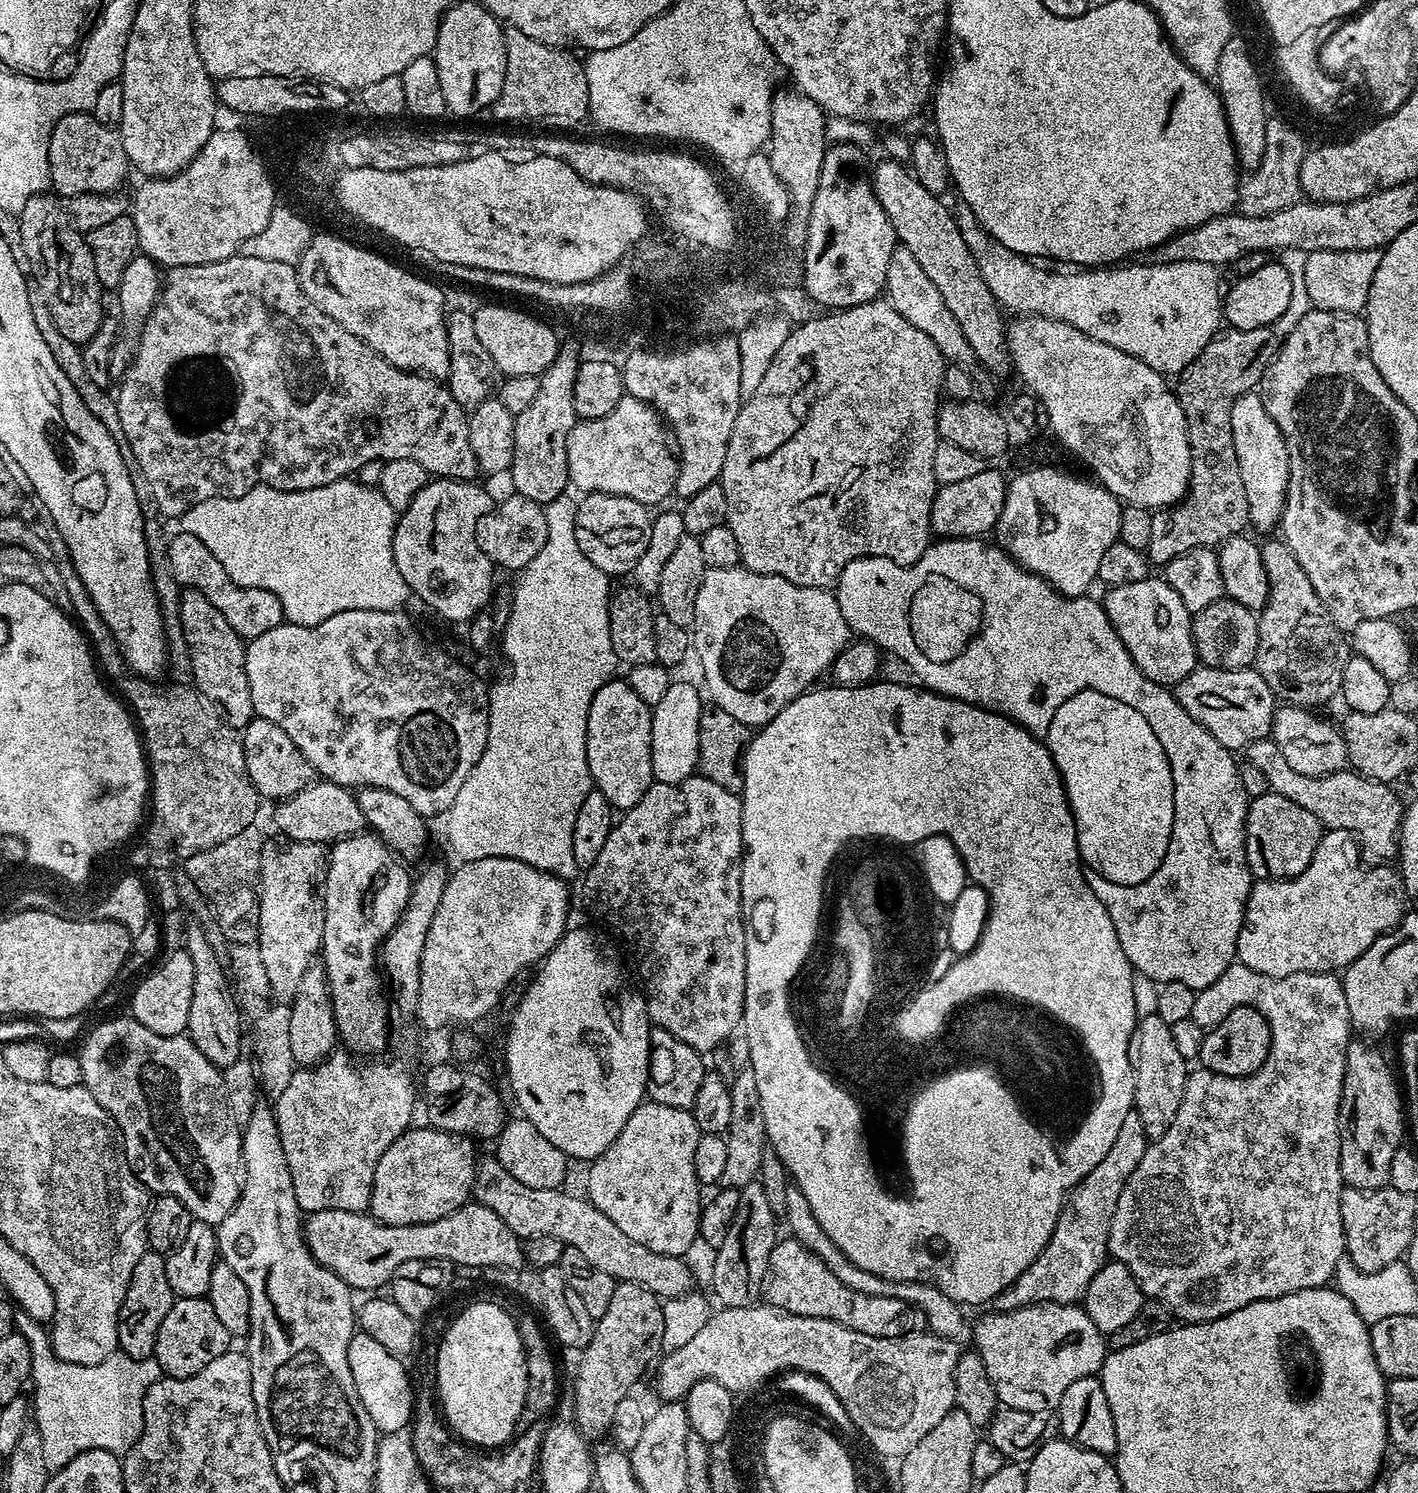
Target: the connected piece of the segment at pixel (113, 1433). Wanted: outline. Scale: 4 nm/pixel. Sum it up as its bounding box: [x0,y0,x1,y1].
[14,1310,161,1470]

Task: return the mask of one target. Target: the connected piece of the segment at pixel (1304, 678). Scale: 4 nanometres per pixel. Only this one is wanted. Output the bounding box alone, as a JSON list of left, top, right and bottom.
[1254,537,1350,708]

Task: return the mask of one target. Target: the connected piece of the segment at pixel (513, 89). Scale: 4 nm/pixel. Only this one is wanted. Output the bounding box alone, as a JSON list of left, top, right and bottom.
[494,26,589,124]

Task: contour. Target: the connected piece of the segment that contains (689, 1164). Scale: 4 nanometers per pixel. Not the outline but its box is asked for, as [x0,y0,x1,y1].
[587,1102,702,1257]

